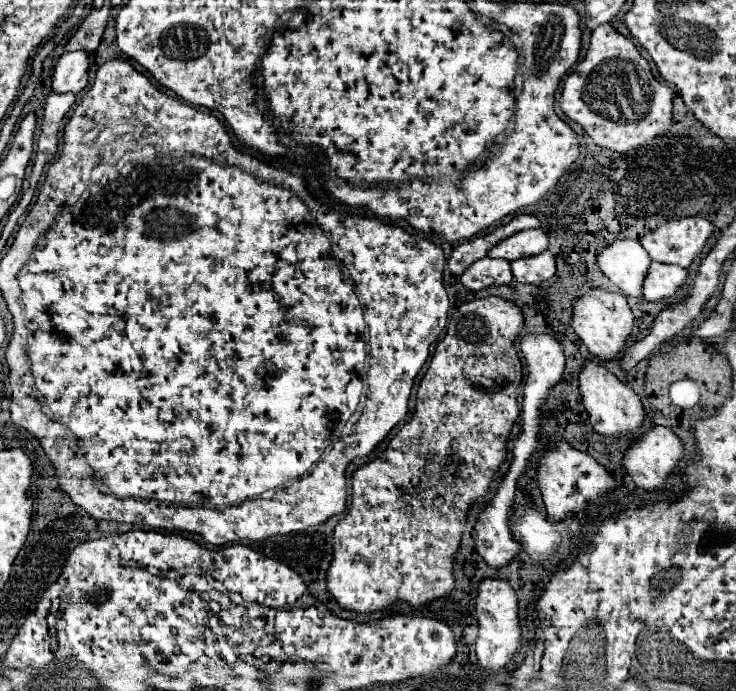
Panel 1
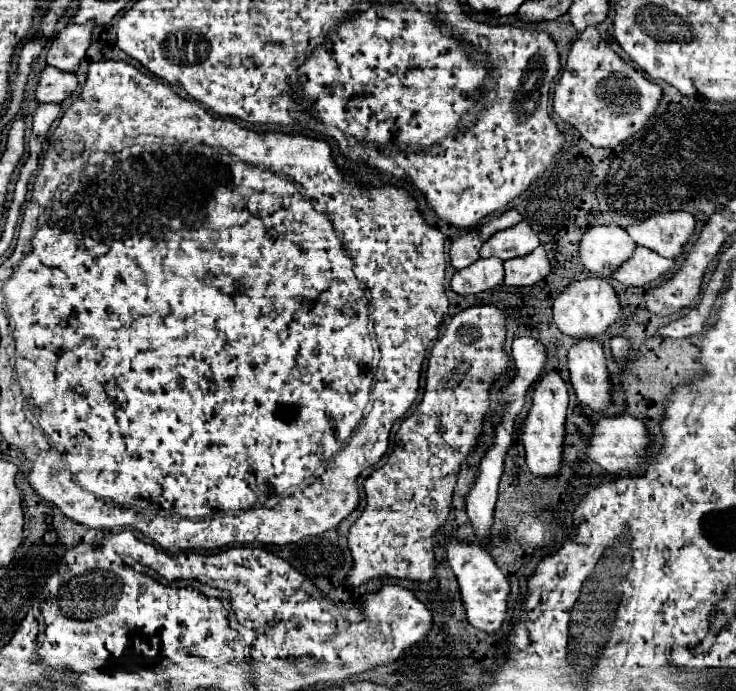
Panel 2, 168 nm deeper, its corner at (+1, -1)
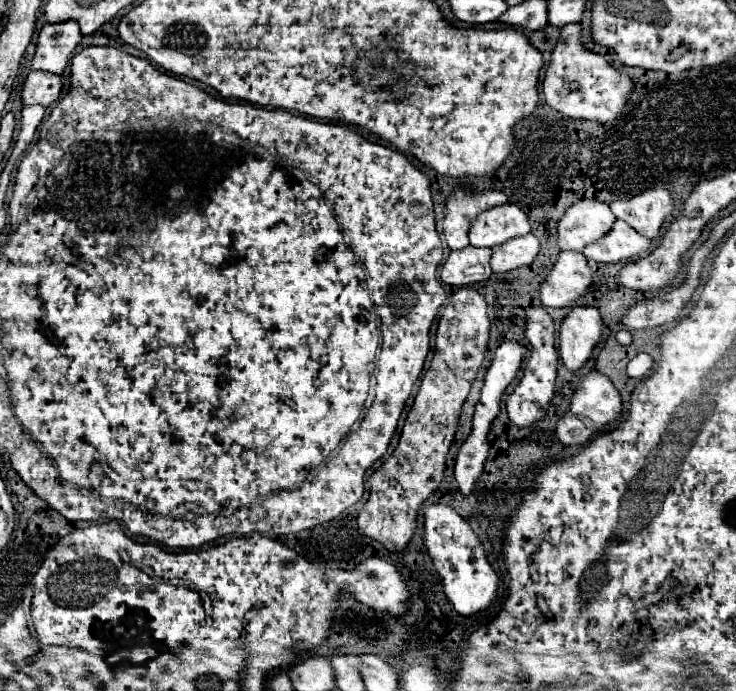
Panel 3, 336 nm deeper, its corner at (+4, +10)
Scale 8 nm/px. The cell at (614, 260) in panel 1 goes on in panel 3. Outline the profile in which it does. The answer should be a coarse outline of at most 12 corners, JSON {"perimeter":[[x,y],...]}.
{"perimeter":[[580,200],[558,224],[562,250],[582,252],[612,230],[604,202]]}

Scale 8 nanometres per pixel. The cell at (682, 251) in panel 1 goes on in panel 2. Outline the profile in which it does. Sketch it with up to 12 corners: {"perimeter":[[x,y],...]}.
{"perimeter":[[685,211],[627,227],[637,245],[675,259],[695,231]]}

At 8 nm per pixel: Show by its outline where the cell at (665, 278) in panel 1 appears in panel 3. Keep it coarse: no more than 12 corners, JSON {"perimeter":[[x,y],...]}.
{"perimeter":[[616,220],[612,232],[584,248],[594,262],[616,264],[652,250],[652,242]]}

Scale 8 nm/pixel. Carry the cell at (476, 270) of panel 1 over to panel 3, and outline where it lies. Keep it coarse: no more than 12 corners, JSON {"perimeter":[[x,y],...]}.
{"perimeter":[[492,250],[450,252],[440,278],[466,286],[490,278]]}

